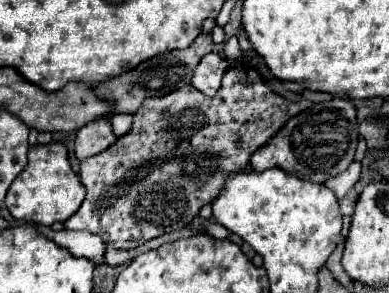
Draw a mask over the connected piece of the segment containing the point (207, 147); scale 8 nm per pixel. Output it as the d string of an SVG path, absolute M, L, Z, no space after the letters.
M236 66L226 72L222 88L214 98L202 96L194 90L194 86L184 86L174 94L158 98L158 102L160 104L154 104L154 108L138 108L132 130L118 138L114 146L80 162L80 178L86 186L86 200L80 210L64 222L66 230L88 230L98 234L106 244L116 244L120 250L134 250L152 238L174 232L174 228L182 230L198 216L204 204L210 204L218 198L218 194L222 194L222 186L230 174L242 172L248 166L250 156L260 146L264 146L292 116L312 104L310 100L288 102L280 94L272 92L256 70L244 66Z

